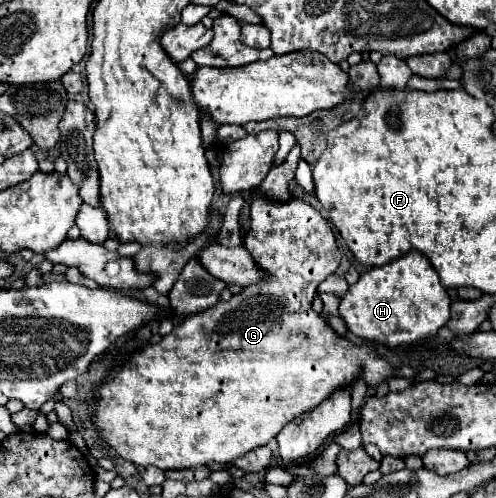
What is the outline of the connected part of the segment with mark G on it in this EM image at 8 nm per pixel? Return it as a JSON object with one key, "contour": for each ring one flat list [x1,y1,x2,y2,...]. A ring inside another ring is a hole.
{"contour":[[256,187,252,191,252,203,250,203,250,219,252,219,252,227,250,227,250,233,246,235,246,249,250,251,250,255,254,257,254,261,266,271,270,273,270,279,266,281,260,281,258,285,248,285,244,287,242,293,238,295,232,295,230,301,218,301,218,305,206,309,206,311,200,311,200,313,194,313,194,315,188,315,186,319,182,319,172,333,168,333,166,337,162,337,158,343,146,343,142,349,138,349,138,353,134,353,134,357,130,357,130,361,126,365,122,365,122,369,118,369,118,373,114,373,114,377,104,377,94,395,90,397,88,401,88,407,90,407,90,415,92,415,92,423,96,427,96,433,98,437,110,445,122,459,134,463,134,465,156,465,160,469,186,469,186,467,194,467,194,465,206,465,206,463,230,463,234,461,236,457,242,457,244,453,256,449,256,447,262,447,266,445,270,439,274,439,278,435,278,431,288,423,292,421,294,417,298,417,300,413,306,413,314,407,318,407,324,399,328,399,336,389,340,387,346,387,350,385,358,375,360,375,360,365,362,365,362,375,366,379,366,383,370,387,376,387,380,381,384,381,388,375,392,375,392,367,390,363,386,361,384,355,378,353,376,345,368,343,368,341,362,341,360,345,358,343,352,343,350,339,344,339,344,337,338,337,326,323,324,317,320,317,318,313,314,313,312,309,312,297,316,297,316,287,326,279,330,277,336,267,340,265,340,251,338,251,338,245,336,245,336,239,334,239,334,233,328,225,328,221,320,215,320,211,316,211,312,205,308,205,306,201,298,199,298,197,290,197,286,203,280,203,280,201,274,201,270,199,268,195,264,195,260,191,260,187]]}

